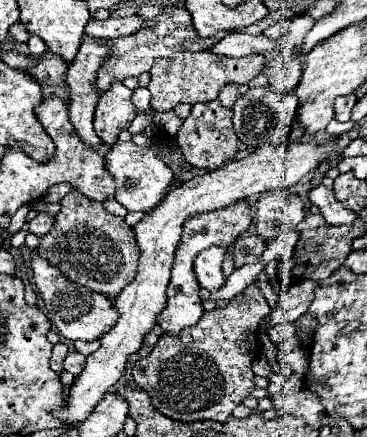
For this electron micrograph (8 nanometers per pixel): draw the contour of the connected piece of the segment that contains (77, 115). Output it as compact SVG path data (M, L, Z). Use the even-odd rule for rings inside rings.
M85 36L83 42L81 42L81 48L79 48L75 60L73 60L73 64L67 70L67 86L71 88L69 118L71 118L71 124L75 126L75 132L81 138L81 142L85 142L85 146L89 146L89 148L99 148L101 146L101 140L99 140L99 136L93 130L93 112L95 112L95 106L97 106L99 92L91 86L91 82L93 82L95 72L99 70L101 62L109 56L109 50L111 50L111 46L103 38L87 38Z

